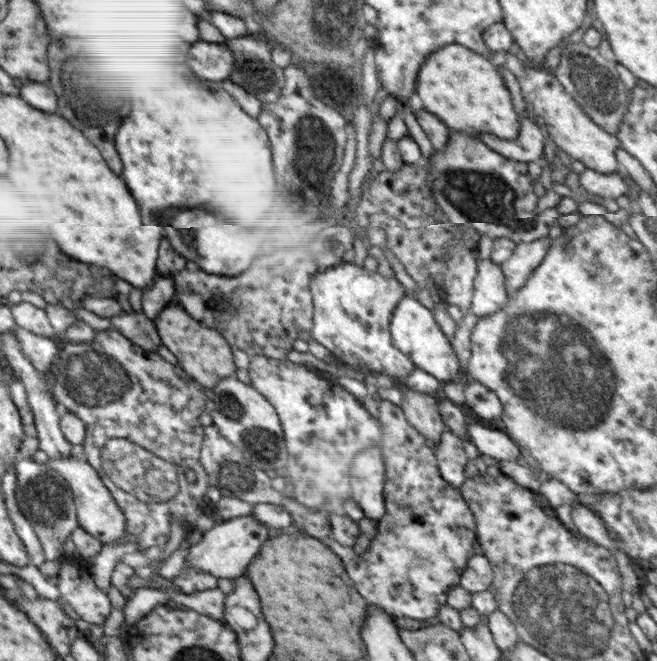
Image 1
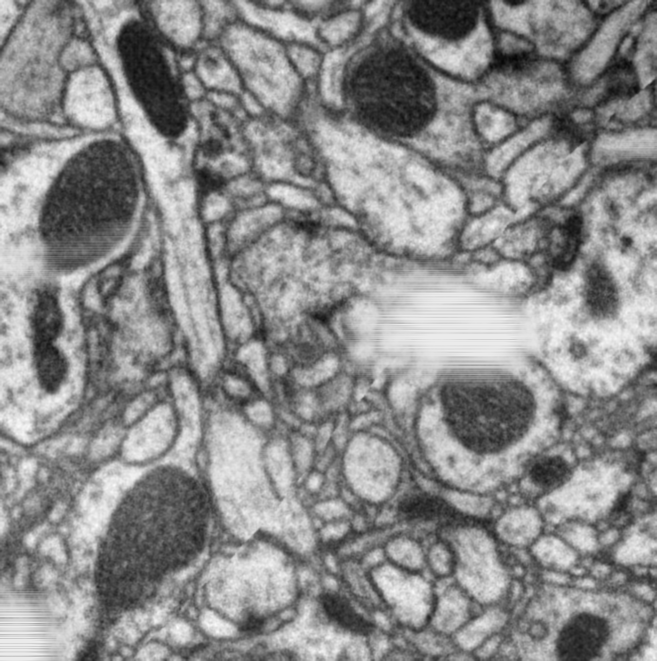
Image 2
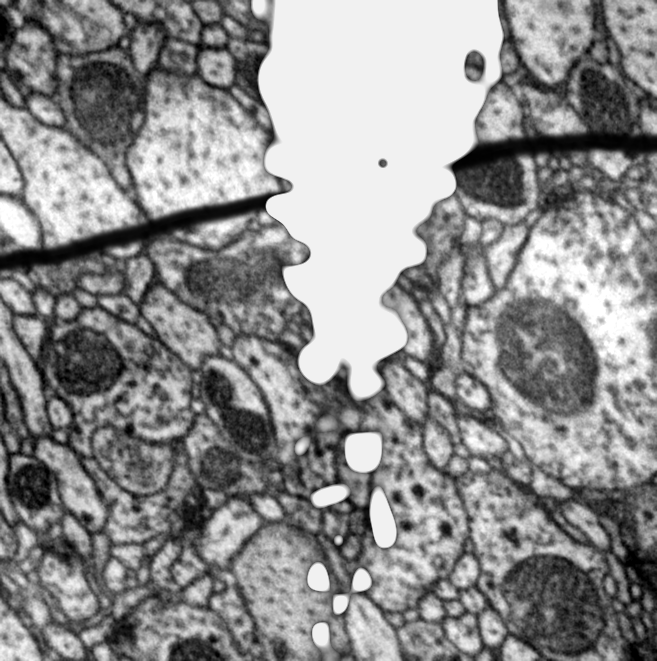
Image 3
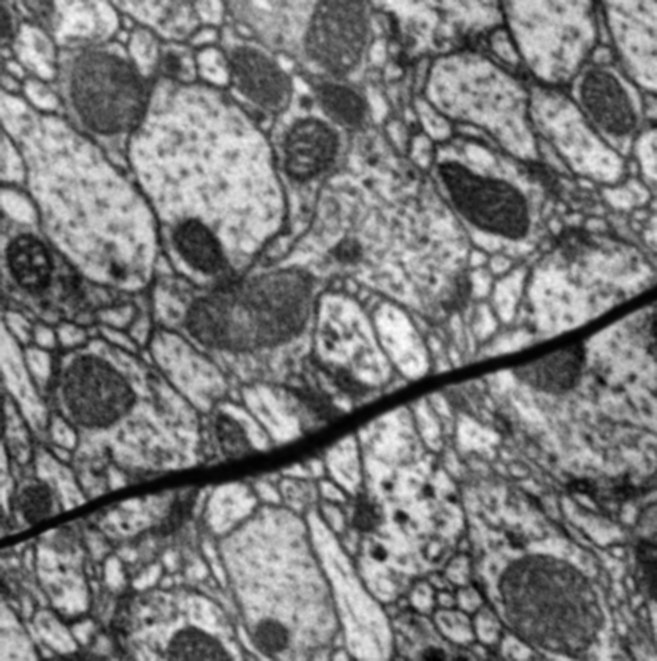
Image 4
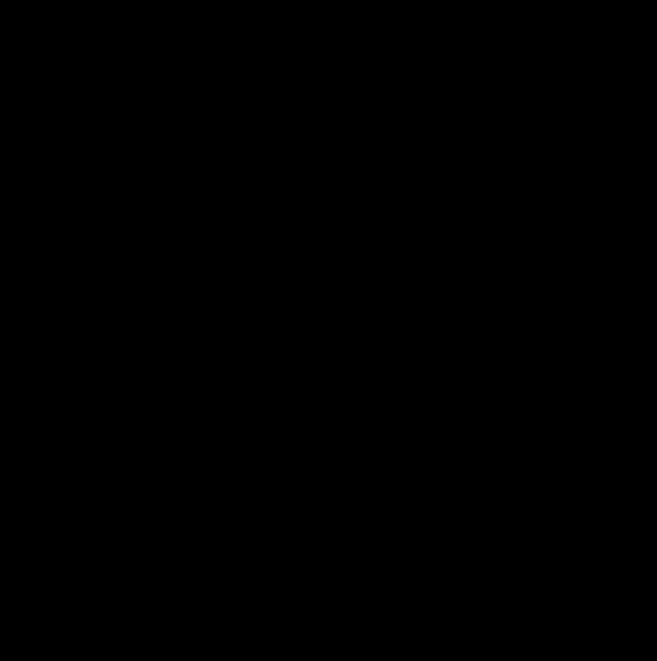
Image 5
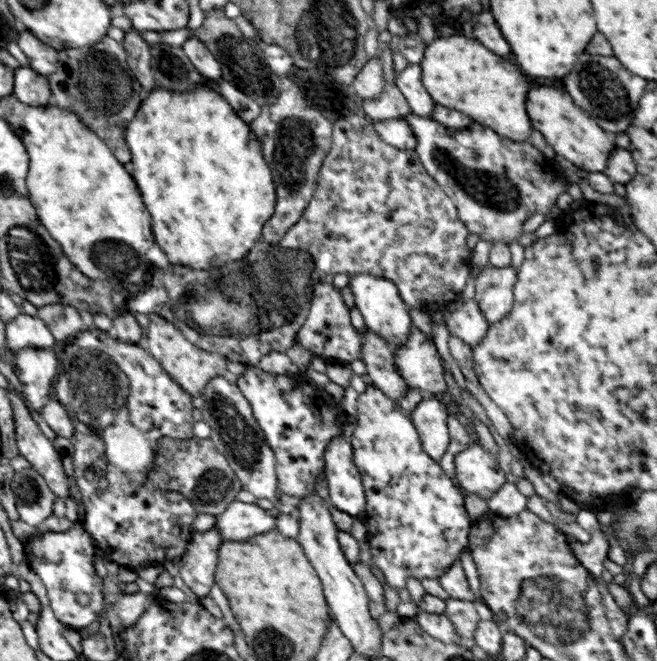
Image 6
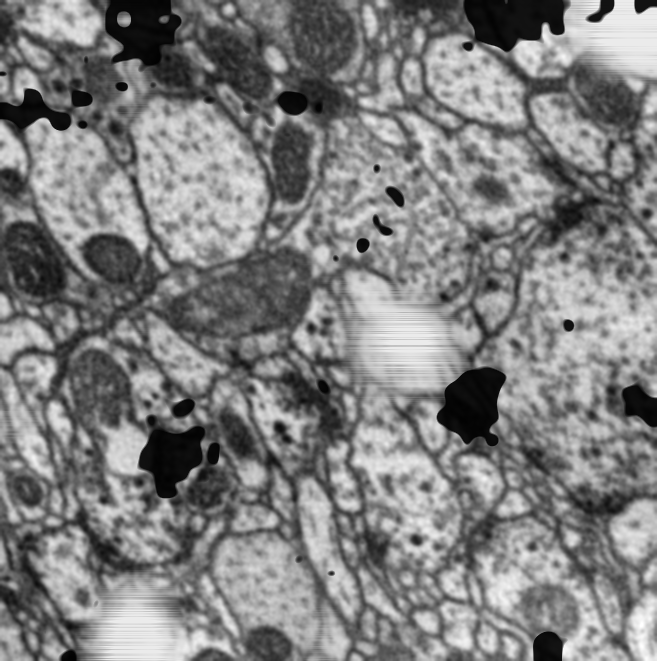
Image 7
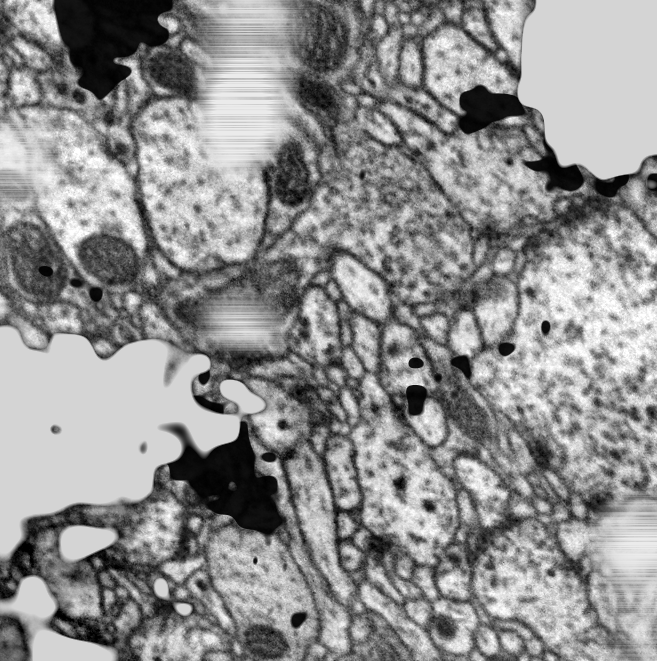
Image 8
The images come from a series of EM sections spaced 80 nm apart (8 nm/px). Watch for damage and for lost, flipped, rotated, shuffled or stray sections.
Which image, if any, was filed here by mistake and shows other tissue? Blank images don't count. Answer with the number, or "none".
2

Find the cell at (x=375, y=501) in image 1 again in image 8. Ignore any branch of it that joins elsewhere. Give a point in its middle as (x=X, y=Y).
(x=340, y=466)

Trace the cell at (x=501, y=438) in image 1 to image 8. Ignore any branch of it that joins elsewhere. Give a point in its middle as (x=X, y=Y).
(x=491, y=496)

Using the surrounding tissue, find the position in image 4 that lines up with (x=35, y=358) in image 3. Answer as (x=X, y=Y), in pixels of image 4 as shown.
(x=40, y=383)

